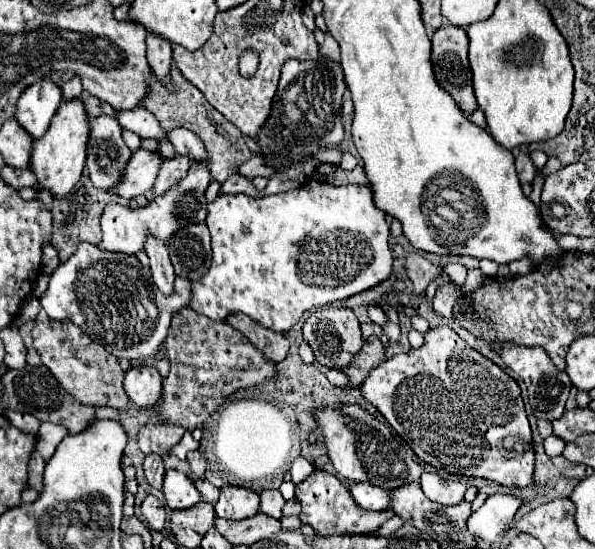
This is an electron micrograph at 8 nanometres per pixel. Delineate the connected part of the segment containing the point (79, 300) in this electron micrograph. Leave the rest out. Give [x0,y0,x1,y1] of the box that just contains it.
[41,244,191,362]

